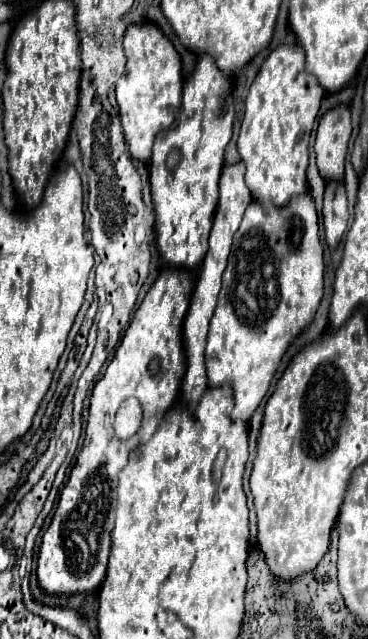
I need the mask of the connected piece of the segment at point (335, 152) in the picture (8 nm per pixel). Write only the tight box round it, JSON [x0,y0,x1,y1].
[315,106,351,180]

